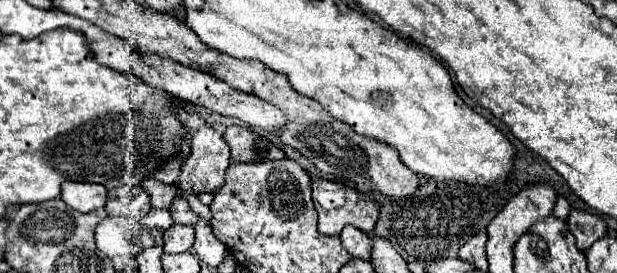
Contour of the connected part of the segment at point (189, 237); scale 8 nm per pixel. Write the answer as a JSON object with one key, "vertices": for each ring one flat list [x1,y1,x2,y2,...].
{"vertices":[[173,224,171,228,165,230,163,238,165,238,163,250,165,250,167,254,187,252,187,250,193,246,193,226,187,226,187,224]]}

